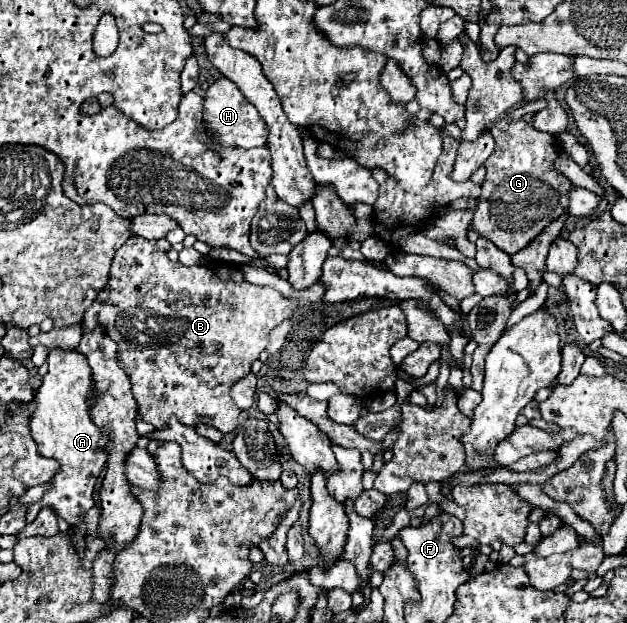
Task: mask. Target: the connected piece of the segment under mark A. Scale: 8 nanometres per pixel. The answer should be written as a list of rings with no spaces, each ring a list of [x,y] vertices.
[[[51,349],[47,357],[49,373],[43,377],[39,391],[35,393],[37,409],[31,419],[31,435],[45,457],[55,457],[61,461],[61,471],[51,479],[53,489],[45,493],[43,505],[53,507],[53,511],[63,517],[71,527],[83,521],[85,513],[95,507],[93,489],[107,463],[107,443],[111,439],[109,431],[97,427],[91,419],[91,397],[95,395],[95,381],[87,357],[77,349]]]

